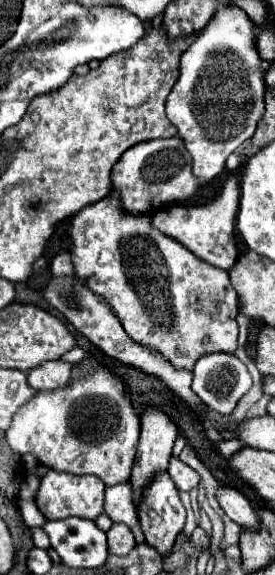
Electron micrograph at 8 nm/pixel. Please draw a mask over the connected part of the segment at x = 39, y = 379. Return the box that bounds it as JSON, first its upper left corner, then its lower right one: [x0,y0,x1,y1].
[27,360,71,390]

